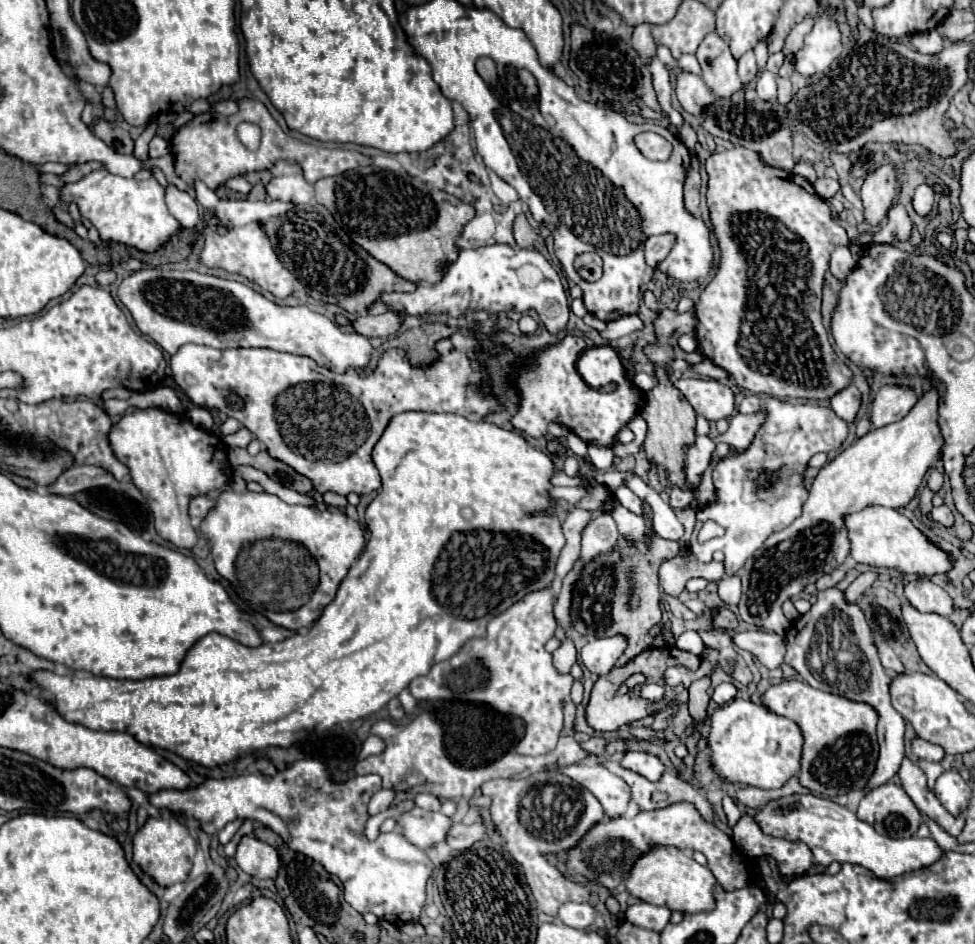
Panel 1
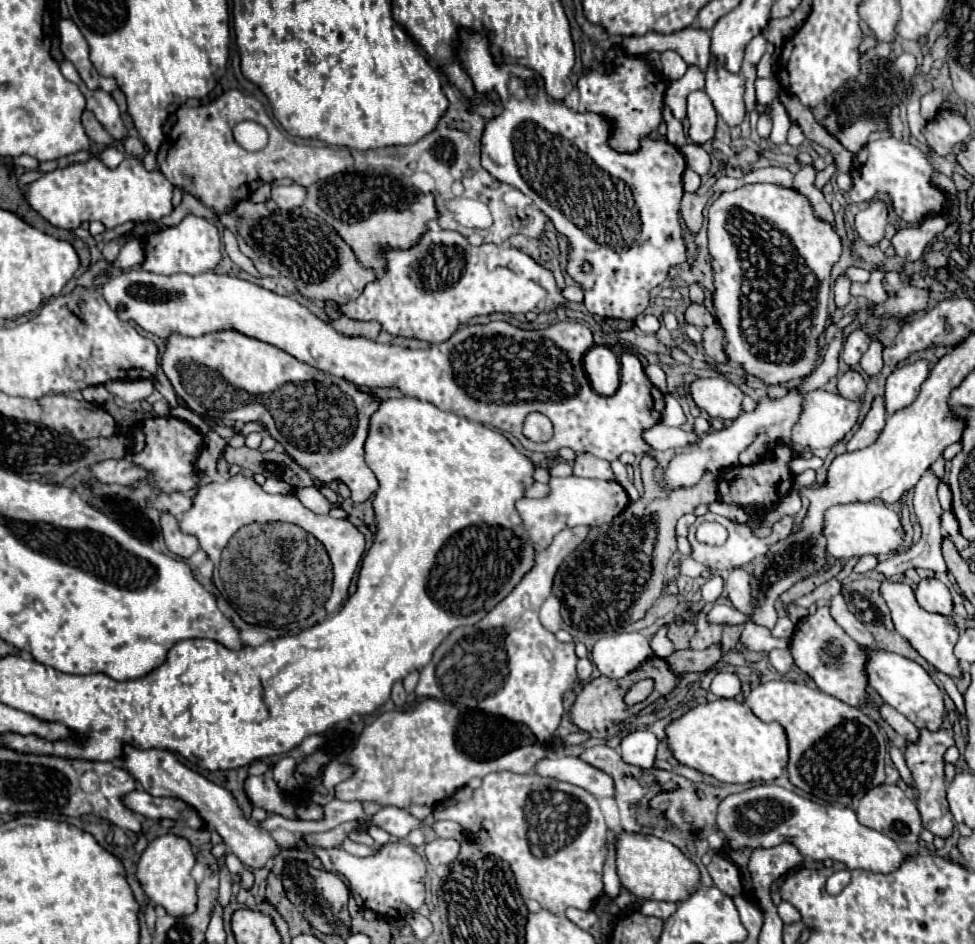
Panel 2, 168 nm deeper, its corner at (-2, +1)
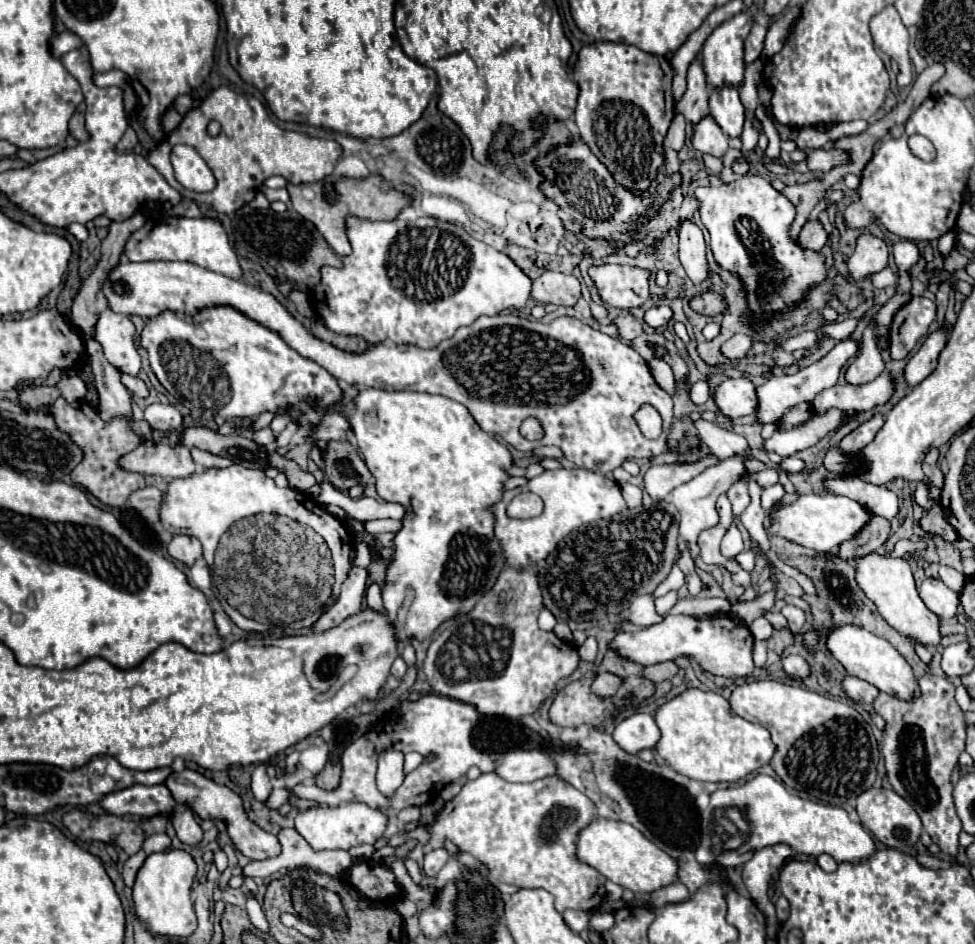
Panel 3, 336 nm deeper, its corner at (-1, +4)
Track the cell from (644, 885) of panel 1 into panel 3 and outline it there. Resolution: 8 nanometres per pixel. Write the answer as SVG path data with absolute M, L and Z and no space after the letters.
M597 817L585 829L581 829L575 857L577 861L597 869L613 883L631 889L633 893L651 893L659 887L667 887L667 883L677 879L675 859L671 859L665 851L659 851L659 847L655 847L645 835L639 835L635 827L613 819Z

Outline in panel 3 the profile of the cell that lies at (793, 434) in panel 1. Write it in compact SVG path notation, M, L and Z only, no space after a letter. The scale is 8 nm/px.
M881 373L877 379L865 385L835 385L821 391L813 399L815 411L827 411L839 407L841 411L867 411L885 405L895 393L895 381L889 373Z

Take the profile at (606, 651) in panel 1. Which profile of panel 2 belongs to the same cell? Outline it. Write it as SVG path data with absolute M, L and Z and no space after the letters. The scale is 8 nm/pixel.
M620 632L600 638L592 648L592 662L608 678L624 678L648 656L654 656L648 638L640 632Z

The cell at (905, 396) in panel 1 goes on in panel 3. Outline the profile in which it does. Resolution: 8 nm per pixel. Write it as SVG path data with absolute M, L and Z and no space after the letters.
M941 327L935 333L929 333L925 343L919 347L919 351L909 359L905 367L905 379L911 387L919 385L929 373L937 367L937 357L947 345L947 329Z

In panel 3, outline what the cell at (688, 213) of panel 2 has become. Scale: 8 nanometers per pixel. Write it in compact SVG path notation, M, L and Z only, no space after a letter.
M685 221L679 231L679 257L681 263L695 283L706 280L709 271L706 259L706 243L701 229L693 221Z

